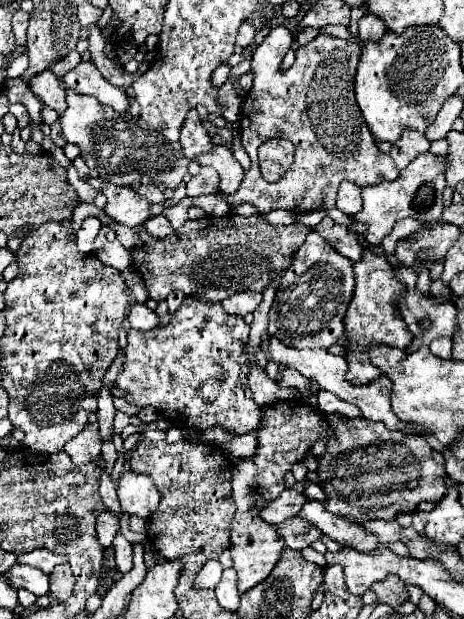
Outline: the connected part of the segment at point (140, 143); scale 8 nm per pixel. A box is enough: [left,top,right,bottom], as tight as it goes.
[62,90,188,188]

